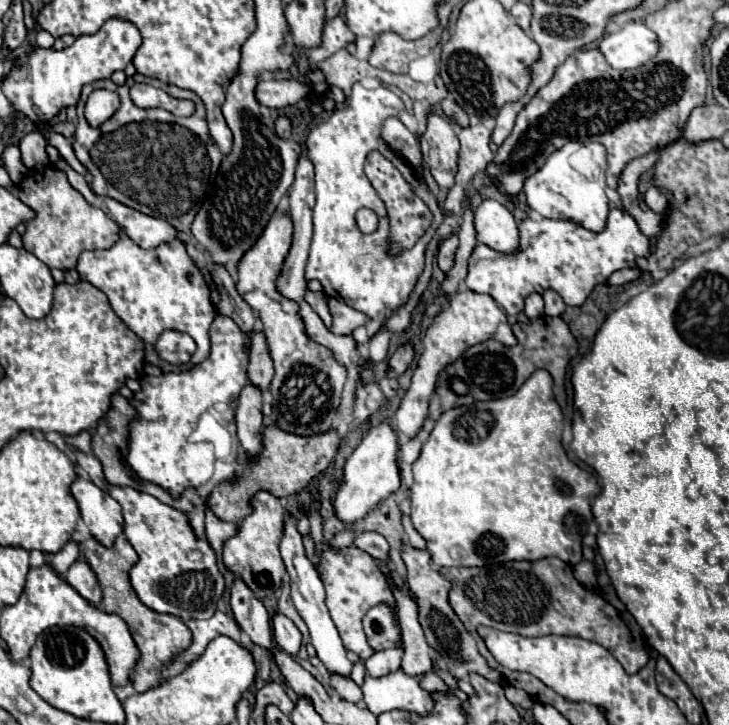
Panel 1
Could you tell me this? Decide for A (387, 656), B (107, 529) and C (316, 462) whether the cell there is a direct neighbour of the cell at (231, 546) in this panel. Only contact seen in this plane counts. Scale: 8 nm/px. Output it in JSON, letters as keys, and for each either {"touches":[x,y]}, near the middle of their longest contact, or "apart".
{"A":"apart","B":"apart","C":{"touches":[251,499]}}

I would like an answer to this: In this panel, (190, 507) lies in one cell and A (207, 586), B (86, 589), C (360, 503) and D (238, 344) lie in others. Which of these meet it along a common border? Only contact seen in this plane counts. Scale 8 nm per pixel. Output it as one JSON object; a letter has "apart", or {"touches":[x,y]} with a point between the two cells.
{"A":{"touches":[188,522]},"B":"apart","C":"apart","D":{"touches":[171,495]}}

